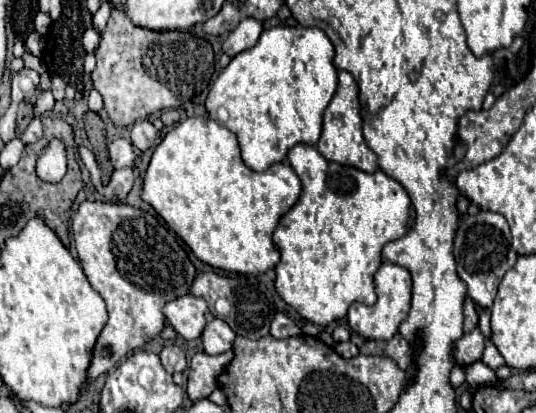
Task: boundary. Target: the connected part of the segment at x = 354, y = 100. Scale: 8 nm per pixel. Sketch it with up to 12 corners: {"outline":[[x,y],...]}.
{"outline":[[339,72],[317,150],[337,164],[375,172],[365,144],[357,84]]}

